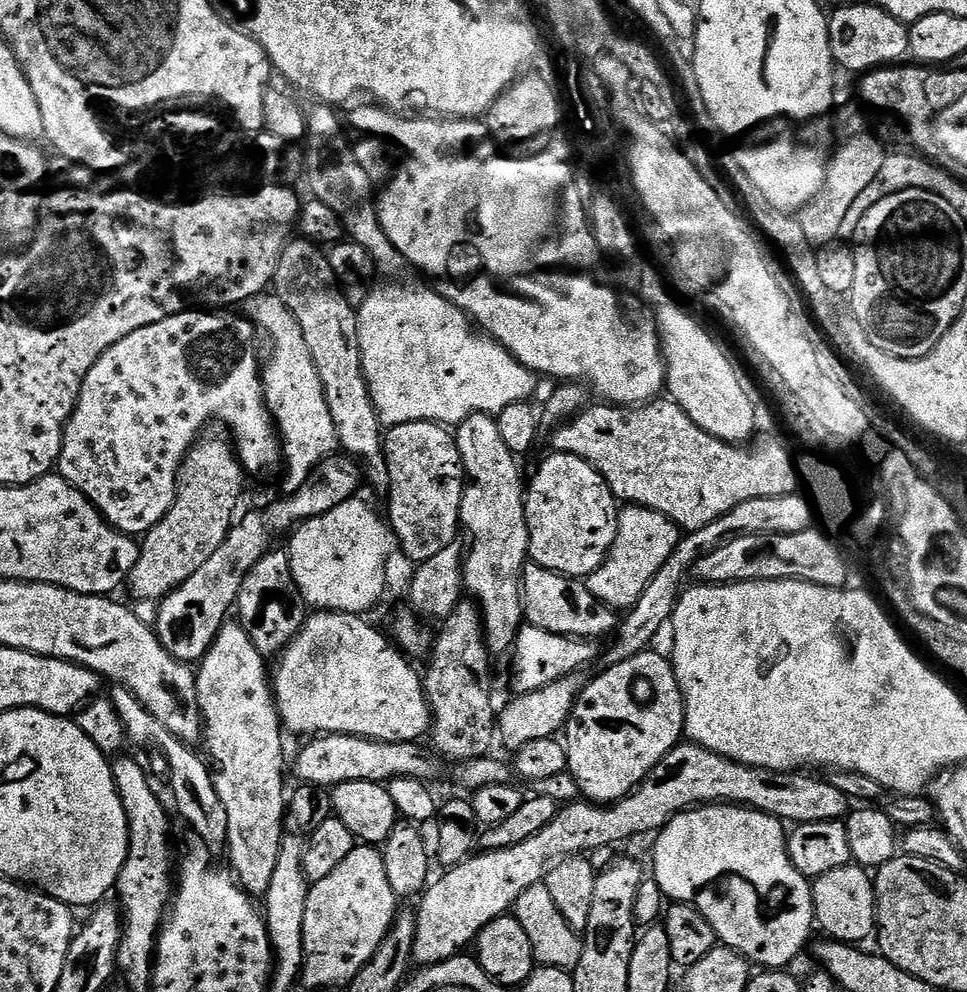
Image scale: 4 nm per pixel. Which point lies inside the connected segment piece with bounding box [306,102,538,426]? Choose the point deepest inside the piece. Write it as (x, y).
(423, 358)

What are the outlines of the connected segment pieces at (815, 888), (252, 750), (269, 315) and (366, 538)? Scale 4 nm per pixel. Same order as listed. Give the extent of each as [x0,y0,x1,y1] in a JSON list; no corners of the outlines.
[[812,863,877,946],[196,622,286,898],[242,294,340,492],[289,499,394,614]]

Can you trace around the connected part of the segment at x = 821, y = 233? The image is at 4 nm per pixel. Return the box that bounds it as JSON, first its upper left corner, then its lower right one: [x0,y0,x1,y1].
[798,68,886,246]

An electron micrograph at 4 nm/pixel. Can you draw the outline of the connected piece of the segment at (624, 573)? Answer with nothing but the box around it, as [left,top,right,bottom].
[586,506,682,610]

